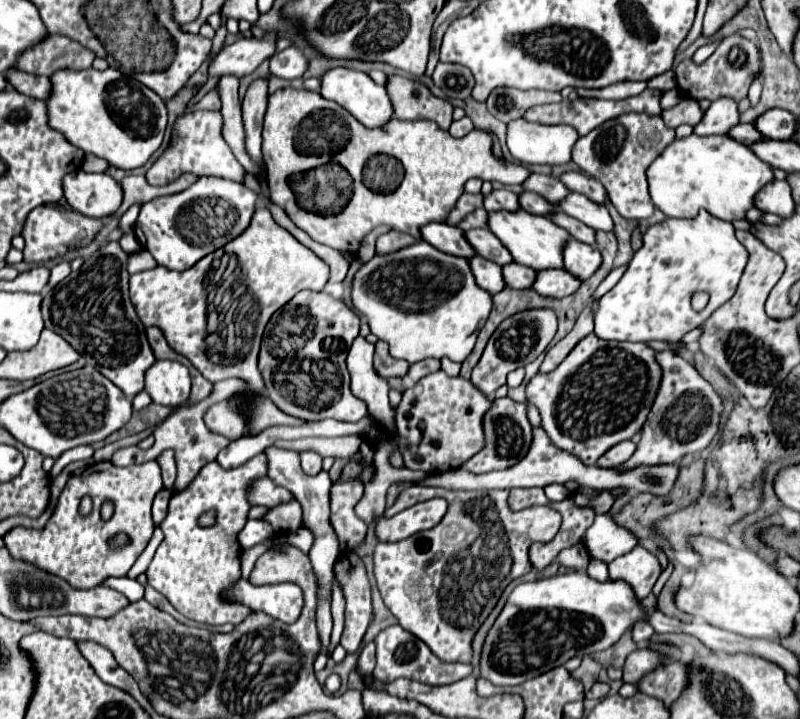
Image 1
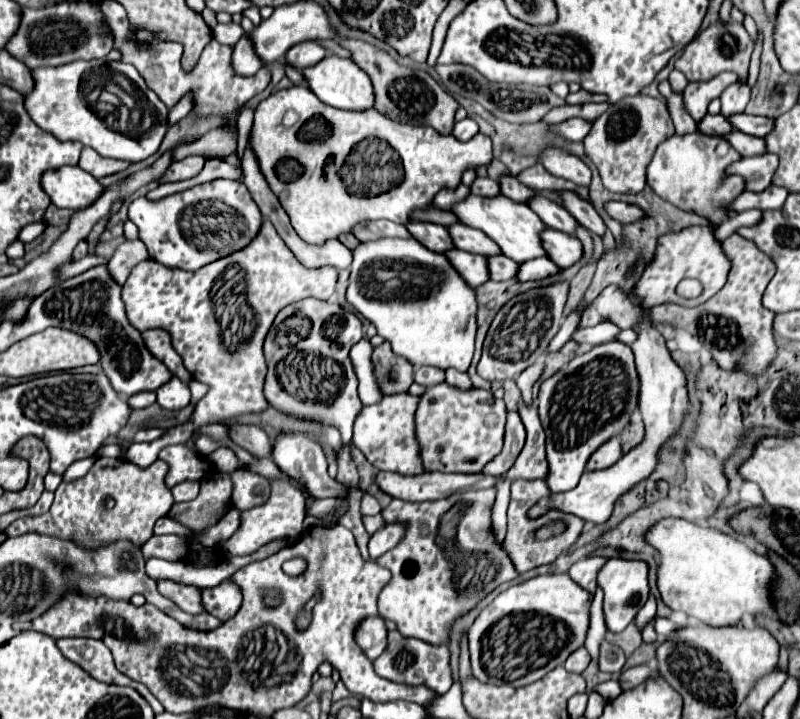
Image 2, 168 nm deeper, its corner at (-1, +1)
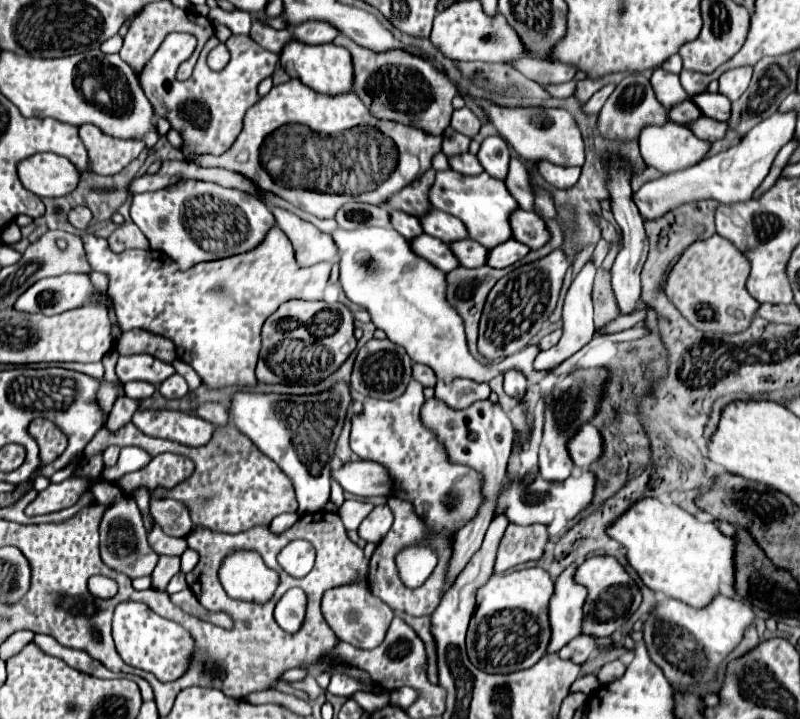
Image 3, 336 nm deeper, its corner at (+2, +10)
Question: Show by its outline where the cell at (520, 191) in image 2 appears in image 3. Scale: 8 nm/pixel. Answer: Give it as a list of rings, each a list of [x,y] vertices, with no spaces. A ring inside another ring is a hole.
[[[502,137],[484,139],[478,151],[478,161],[482,163],[488,175],[504,181],[508,177],[508,167],[510,167],[510,153],[506,141]]]

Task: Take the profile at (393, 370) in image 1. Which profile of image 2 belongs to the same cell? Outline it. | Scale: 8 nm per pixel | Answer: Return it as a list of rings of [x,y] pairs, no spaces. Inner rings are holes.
[[[389,342],[377,346],[371,354],[373,374],[383,396],[403,394],[413,384],[413,366],[409,360],[391,352]]]

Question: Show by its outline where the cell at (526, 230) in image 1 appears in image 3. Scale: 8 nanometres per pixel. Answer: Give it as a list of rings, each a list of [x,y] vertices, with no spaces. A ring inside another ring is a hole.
[[[452,169],[438,171],[436,181],[430,189],[430,203],[432,207],[446,211],[458,217],[462,223],[466,223],[470,239],[486,245],[488,249],[494,249],[496,245],[514,237],[512,227],[510,227],[510,215],[518,209],[518,201],[514,201],[504,181],[498,181],[490,177],[488,173],[466,177],[466,175],[454,173]]]

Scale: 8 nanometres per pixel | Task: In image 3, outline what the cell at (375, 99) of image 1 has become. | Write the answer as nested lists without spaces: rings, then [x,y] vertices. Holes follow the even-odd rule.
[[[290,41],[282,55],[280,55],[280,63],[286,69],[286,73],[294,79],[300,79],[304,85],[308,85],[310,89],[314,89],[316,93],[322,95],[344,95],[352,91],[354,85],[354,65],[352,65],[352,57],[344,47],[338,47],[334,43],[326,43],[326,45],[302,45],[298,41]]]

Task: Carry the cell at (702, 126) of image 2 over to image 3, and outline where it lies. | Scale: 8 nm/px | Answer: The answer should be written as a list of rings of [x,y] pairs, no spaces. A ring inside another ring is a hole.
[[[686,99],[682,101],[682,105],[676,105],[674,109],[670,109],[670,121],[680,123],[680,125],[688,125],[700,117],[702,117],[702,111],[692,99]]]

